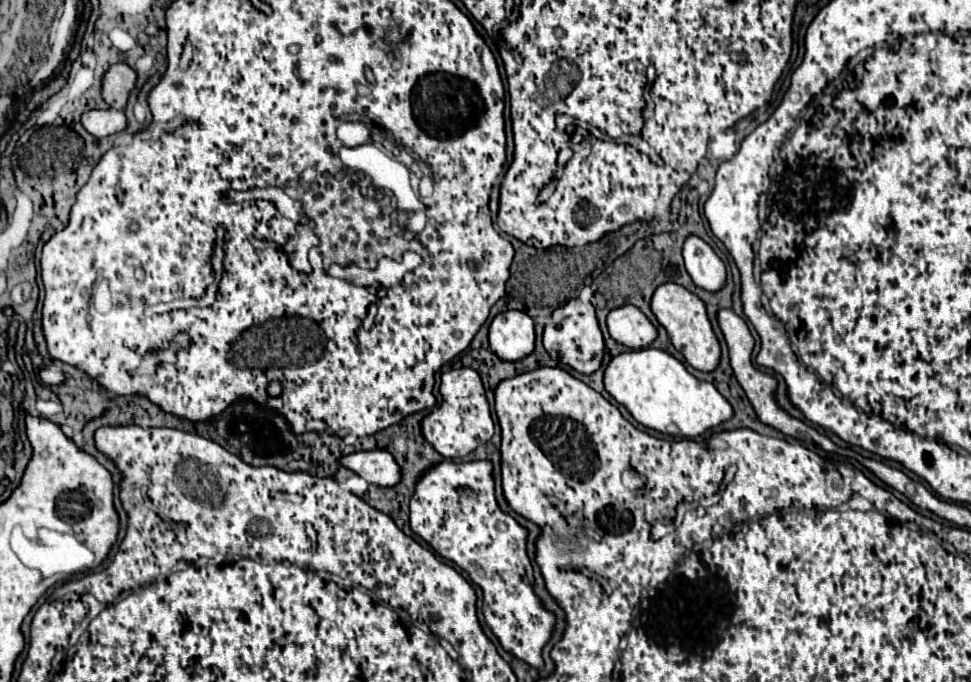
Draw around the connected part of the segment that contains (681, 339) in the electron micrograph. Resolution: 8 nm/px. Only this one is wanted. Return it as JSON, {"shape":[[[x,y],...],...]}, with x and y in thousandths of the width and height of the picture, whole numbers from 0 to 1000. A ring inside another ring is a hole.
{"shape":[[[685,415],[685,418],[677,421],[673,441],[670,441],[670,453],[673,453],[675,465],[679,468],[679,474],[687,482],[691,503],[705,521],[705,526],[712,538],[716,538],[718,544],[724,544],[724,547],[732,547],[738,541],[738,535],[743,529],[743,506],[734,488],[726,444],[718,433],[710,430],[705,421],[697,418],[697,415]]]}

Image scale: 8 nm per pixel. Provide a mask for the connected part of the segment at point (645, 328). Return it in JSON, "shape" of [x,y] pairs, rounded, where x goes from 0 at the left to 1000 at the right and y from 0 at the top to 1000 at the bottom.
{"shape":[[[654,447],[631,453],[625,465],[625,479],[629,494],[648,512],[662,512],[677,494],[677,479]]]}

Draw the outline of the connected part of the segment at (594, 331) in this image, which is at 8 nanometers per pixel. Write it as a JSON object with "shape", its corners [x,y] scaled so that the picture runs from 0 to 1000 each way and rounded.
{"shape":[[[590,438],[582,450],[572,453],[567,474],[559,485],[559,506],[570,529],[586,535],[598,550],[613,547],[623,521],[623,497],[613,465],[613,450],[609,444],[600,444],[598,438]]]}

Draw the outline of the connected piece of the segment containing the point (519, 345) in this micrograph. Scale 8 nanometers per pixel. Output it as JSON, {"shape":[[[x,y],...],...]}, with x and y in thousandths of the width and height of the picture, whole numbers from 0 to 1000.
{"shape":[[[518,456],[504,479],[506,515],[516,529],[537,529],[551,512],[551,477],[539,456]]]}

